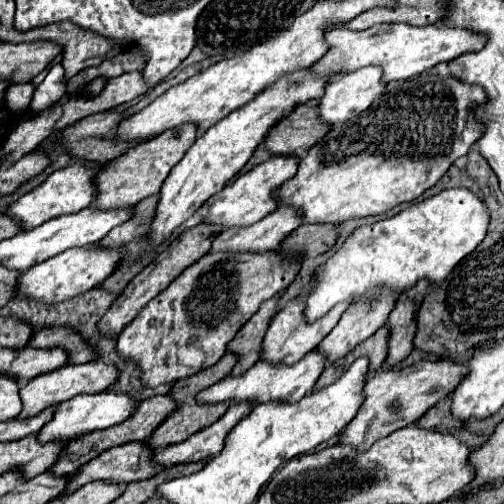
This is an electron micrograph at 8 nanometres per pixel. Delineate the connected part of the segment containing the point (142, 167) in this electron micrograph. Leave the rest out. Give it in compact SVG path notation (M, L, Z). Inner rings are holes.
M180 126L180 130L160 134L140 146L130 148L120 158L108 162L108 166L96 176L98 196L94 200L94 206L102 208L102 210L108 210L114 206L126 208L126 206L136 206L146 196L158 194L160 186L166 180L166 176L170 174L170 170L182 160L182 156L194 144L196 138L198 138L196 126Z

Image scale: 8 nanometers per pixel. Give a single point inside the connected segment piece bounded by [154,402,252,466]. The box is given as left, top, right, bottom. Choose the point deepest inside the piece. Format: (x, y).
(208, 441)

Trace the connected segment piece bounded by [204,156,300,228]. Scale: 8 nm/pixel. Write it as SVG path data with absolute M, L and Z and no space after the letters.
M274 156L268 162L258 164L250 172L242 174L234 184L228 184L218 192L218 198L210 204L210 212L208 218L204 218L204 222L230 228L230 226L248 226L262 220L266 214L278 208L278 198L274 196L274 190L278 190L286 180L290 180L296 174L298 162L300 162L298 156Z

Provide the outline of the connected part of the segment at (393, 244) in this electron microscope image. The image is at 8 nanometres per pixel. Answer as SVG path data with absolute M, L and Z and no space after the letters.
M450 188L408 206L392 218L358 228L344 246L318 268L304 312L306 320L314 322L342 300L356 302L374 286L406 292L420 278L428 278L432 286L444 282L448 272L484 240L488 222L490 212L472 190Z

